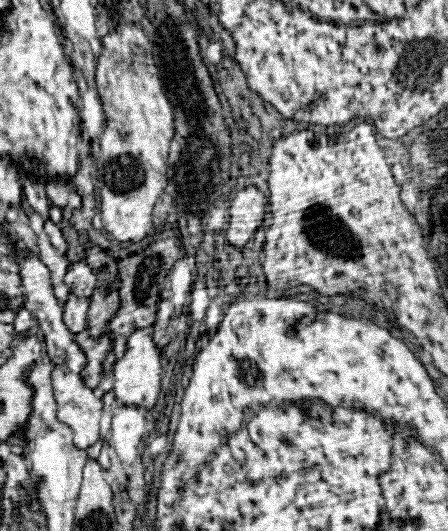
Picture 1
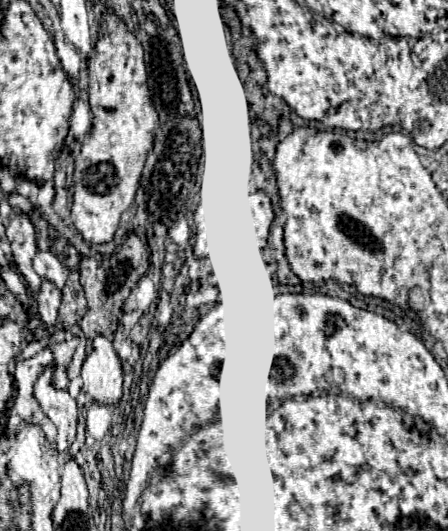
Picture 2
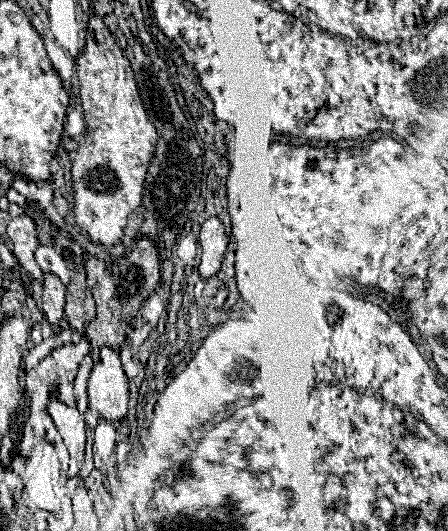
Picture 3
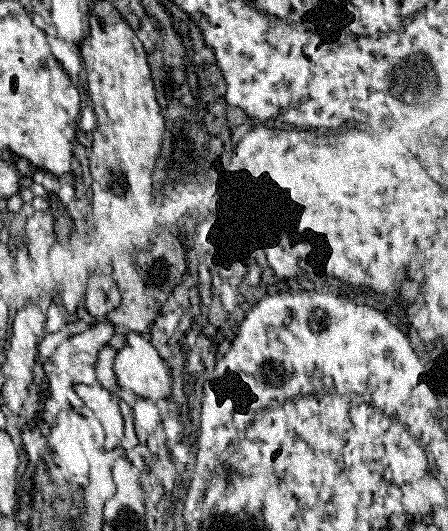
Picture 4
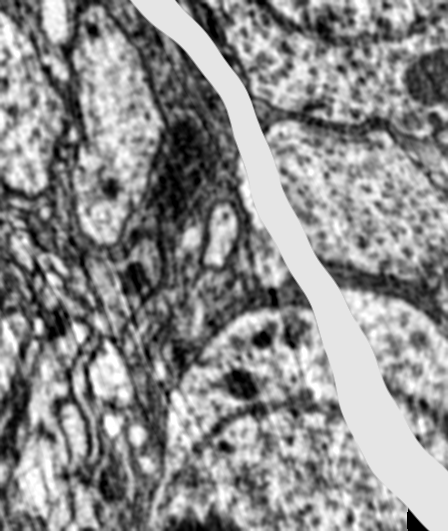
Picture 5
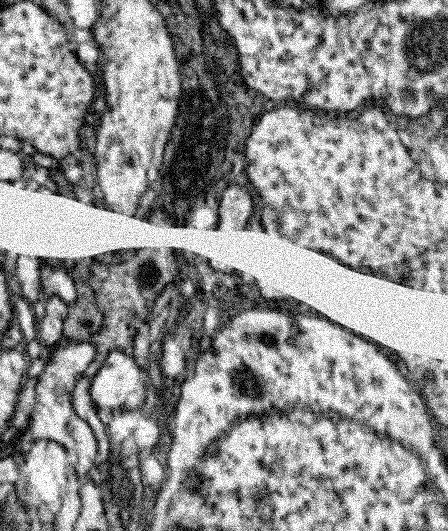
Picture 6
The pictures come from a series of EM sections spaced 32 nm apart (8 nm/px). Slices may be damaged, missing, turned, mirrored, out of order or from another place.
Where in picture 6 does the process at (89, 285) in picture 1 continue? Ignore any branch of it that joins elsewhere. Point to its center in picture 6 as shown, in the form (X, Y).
(55, 283)

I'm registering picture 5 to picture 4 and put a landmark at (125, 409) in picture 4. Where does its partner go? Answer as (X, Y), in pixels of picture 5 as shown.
(94, 423)

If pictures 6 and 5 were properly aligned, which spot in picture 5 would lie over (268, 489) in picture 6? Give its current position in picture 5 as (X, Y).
(261, 472)

